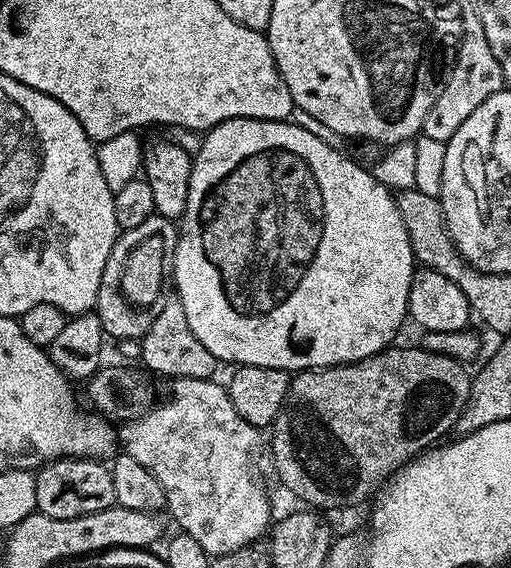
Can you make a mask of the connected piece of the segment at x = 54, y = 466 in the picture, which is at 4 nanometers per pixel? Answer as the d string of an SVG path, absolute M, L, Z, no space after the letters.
M66 456L51 460L35 472L37 509L49 518L81 518L97 510L116 507L110 467L102 459L89 456Z

